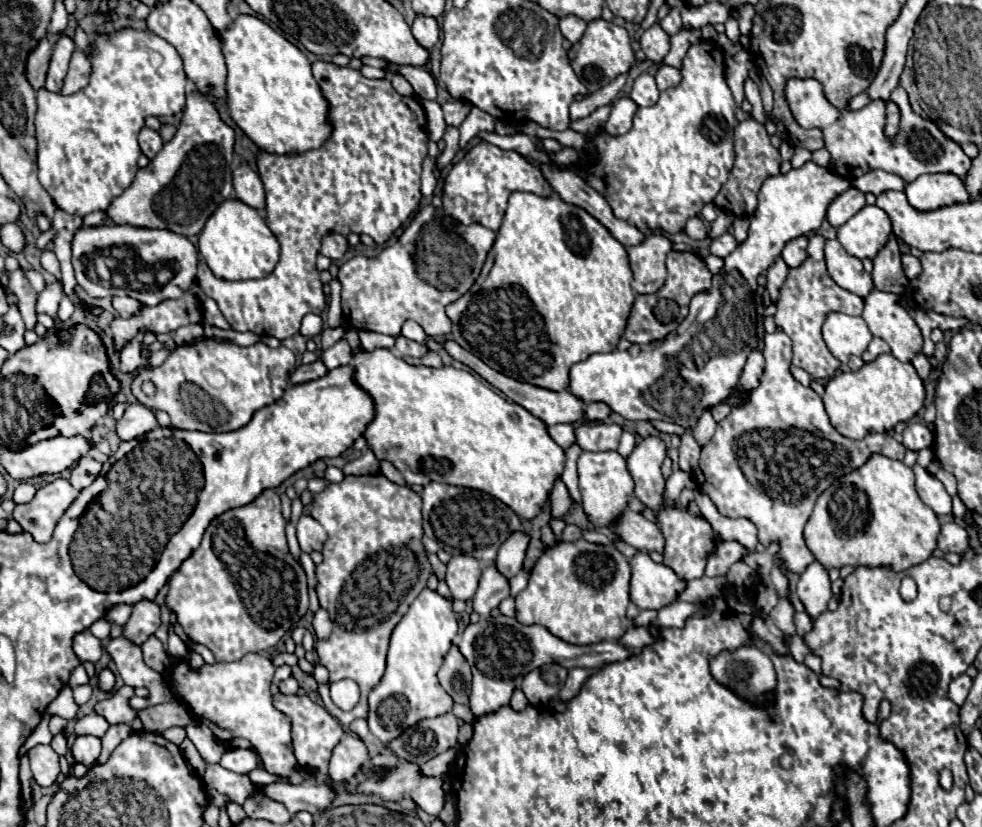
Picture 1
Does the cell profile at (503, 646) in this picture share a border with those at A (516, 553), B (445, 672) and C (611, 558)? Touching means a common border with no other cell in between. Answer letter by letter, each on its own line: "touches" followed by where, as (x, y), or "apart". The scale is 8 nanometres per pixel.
A: apart
B: touches (470, 670)
C: touches (559, 636)

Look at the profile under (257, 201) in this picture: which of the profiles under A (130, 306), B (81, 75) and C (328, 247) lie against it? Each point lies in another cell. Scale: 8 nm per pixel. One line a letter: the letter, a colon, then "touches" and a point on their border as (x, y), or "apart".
A: apart
B: apart
C: apart

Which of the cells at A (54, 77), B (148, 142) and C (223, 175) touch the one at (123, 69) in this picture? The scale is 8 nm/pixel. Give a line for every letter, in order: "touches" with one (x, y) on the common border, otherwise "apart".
A: touches (50, 90)
B: touches (138, 140)
C: touches (123, 191)

